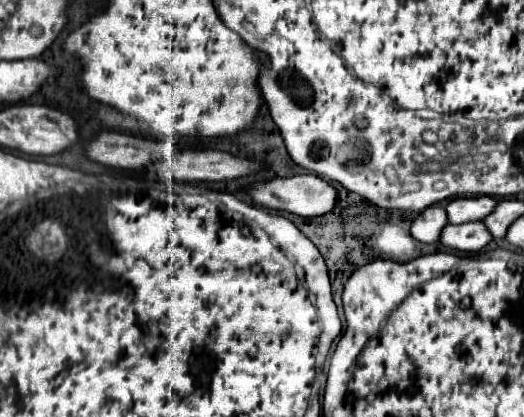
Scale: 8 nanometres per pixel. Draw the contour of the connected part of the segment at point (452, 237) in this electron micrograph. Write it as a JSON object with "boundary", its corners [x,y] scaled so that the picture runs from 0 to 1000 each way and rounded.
{"boundary":[[[891,532],[891,537],[853,537],[849,552],[842,552],[838,580],[853,595],[880,600],[880,604],[914,604],[937,580],[933,552],[922,542],[922,532]]]}

